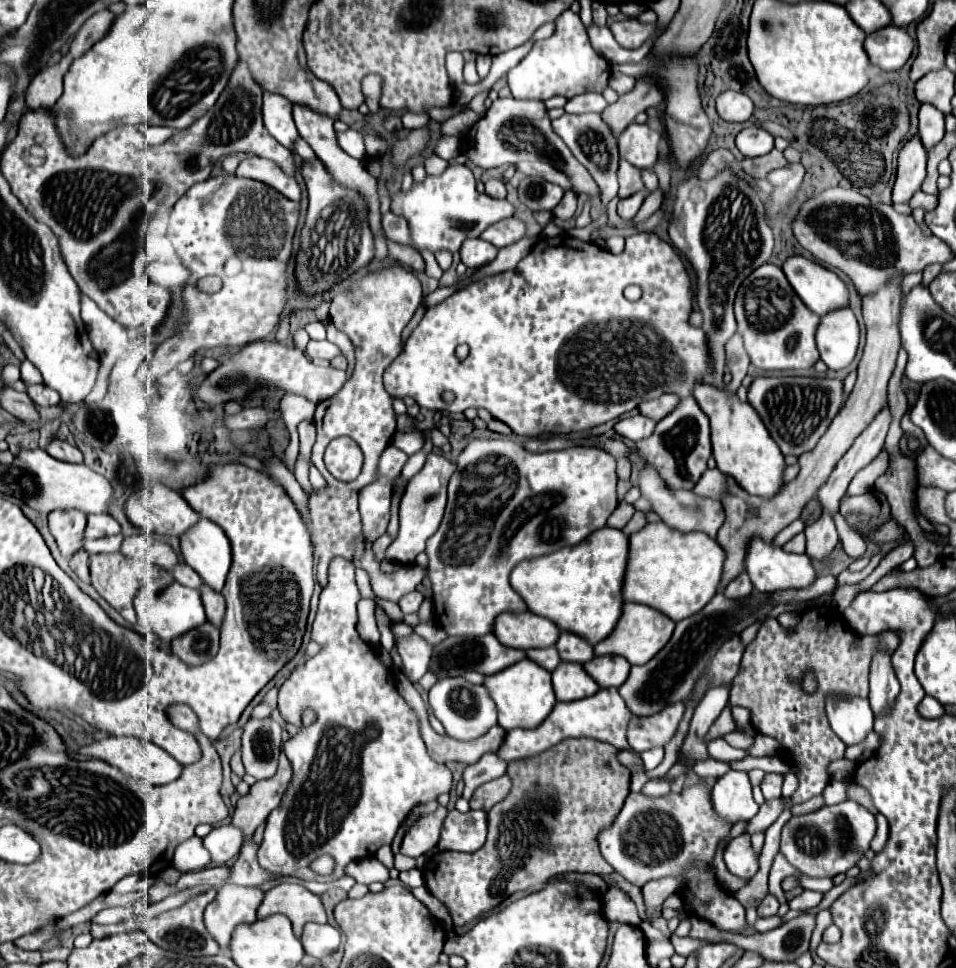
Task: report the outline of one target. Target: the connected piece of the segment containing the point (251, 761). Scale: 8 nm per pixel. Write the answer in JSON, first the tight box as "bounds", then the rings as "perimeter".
{"bounds":[242,718,282,780],"perimeter":[[[274,718],[248,720],[242,734],[242,762],[246,774],[266,780],[276,774],[282,746],[282,726]]]}

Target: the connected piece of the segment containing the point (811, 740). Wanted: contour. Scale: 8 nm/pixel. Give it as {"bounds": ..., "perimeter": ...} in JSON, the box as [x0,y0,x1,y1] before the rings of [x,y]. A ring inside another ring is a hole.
{"bounds":[730,606,900,808],"perimeter":[[[834,606],[806,608],[800,614],[800,622],[794,628],[780,626],[776,618],[768,618],[766,622],[762,622],[756,638],[744,650],[740,672],[732,682],[734,686],[730,692],[730,704],[748,708],[752,712],[750,722],[756,728],[756,732],[778,740],[782,760],[786,760],[788,764],[798,768],[798,772],[796,772],[798,790],[790,798],[784,798],[788,808],[802,804],[814,796],[820,796],[822,790],[830,782],[830,772],[828,772],[830,762],[844,758],[846,744],[834,734],[834,730],[828,724],[828,716],[826,716],[828,696],[868,698],[868,674],[870,674],[870,662],[872,662],[874,654],[880,650],[892,654],[898,646],[900,646],[900,634],[896,630],[886,630],[886,632],[880,632],[874,636],[858,638],[858,634],[846,624],[846,620],[840,616],[840,612]],[[806,672],[812,672],[816,678],[818,686],[816,686],[814,694],[808,694],[802,688],[802,680],[804,680]]]}

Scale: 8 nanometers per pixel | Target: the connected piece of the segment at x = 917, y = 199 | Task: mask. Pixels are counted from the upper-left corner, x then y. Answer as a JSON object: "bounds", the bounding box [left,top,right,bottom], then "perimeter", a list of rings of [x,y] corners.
{"bounds":[910,192,938,212],"perimeter":[[[916,192],[910,200],[910,208],[922,208],[926,212],[932,212],[938,204],[938,196],[934,194],[926,194],[926,192]]]}

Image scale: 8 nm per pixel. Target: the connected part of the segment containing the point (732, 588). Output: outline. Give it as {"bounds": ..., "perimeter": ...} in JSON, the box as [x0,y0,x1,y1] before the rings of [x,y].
{"bounds":[724,572,752,598],"perimeter":[[[742,572],[736,580],[732,580],[728,586],[726,586],[726,590],[724,590],[724,594],[726,596],[730,596],[730,598],[744,598],[744,596],[748,596],[750,592],[752,592],[752,584],[750,584],[750,576],[746,576],[746,572]]]}

